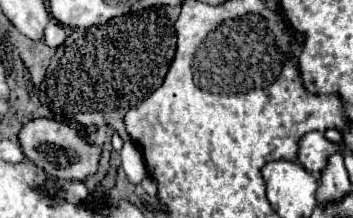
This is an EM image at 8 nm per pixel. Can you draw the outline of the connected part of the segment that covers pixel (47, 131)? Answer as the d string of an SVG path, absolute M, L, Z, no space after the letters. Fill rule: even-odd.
M34 118L28 124L24 124L24 128L18 132L18 140L26 158L42 166L48 174L62 180L84 182L88 174L96 172L100 160L100 148L88 144L86 136L80 130L48 118Z

